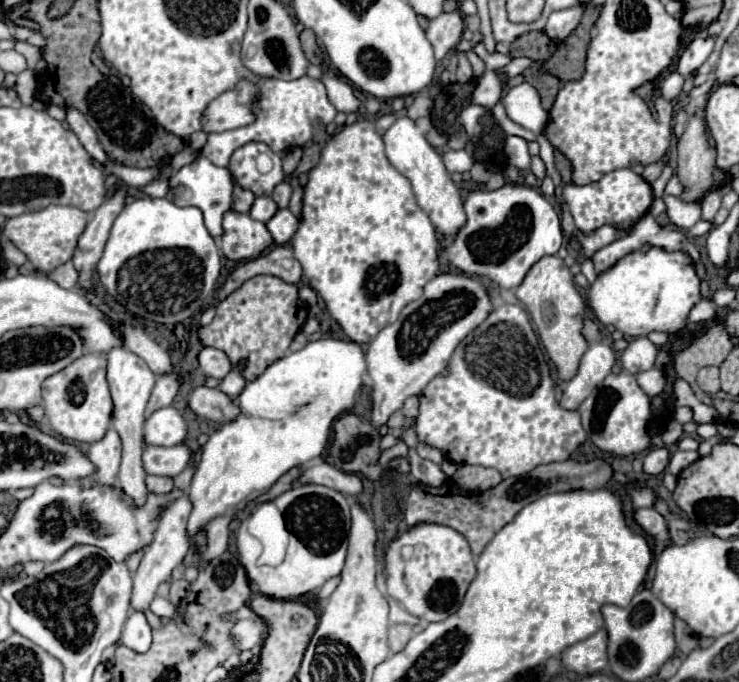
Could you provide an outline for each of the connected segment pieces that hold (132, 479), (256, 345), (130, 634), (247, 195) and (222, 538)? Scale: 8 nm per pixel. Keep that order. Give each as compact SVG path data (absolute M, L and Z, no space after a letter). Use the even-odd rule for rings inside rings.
M115 347L107 355L107 381L113 397L113 417L111 417L111 427L121 435L123 439L123 459L121 459L121 469L119 469L119 485L121 489L137 503L145 503L147 487L145 487L145 469L141 463L141 453L143 453L143 423L145 423L145 405L149 401L149 395L155 385L155 375L147 367L139 355L127 351L125 347Z
M257 275L245 281L237 291L225 297L215 311L209 325L199 329L199 339L203 345L221 349L227 353L231 363L247 359L243 377L247 381L257 379L275 359L289 353L289 343L303 327L307 319L307 305L301 303L297 295L297 285L285 283L273 275Z
M133 611L125 623L123 635L121 635L121 643L125 643L127 647L131 647L133 651L145 653L151 645L151 627L145 619L143 613Z
M235 183L235 189L233 189L233 209L239 211L239 213L249 213L253 201L255 201L255 195Z
M223 515L213 519L207 525L207 537L209 537L209 549L205 553L207 559L213 559L221 553L223 547L227 547L227 539L229 539L229 521L233 519L233 515Z

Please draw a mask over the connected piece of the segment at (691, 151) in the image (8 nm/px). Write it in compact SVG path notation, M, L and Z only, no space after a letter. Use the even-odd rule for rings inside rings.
M703 113L689 117L677 145L677 175L685 187L683 201L699 201L713 187L715 149L709 145Z

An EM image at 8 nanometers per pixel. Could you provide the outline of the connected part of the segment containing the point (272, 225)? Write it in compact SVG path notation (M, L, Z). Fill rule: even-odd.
M279 209L271 221L267 221L267 229L271 231L277 245L289 243L299 227L299 219L289 209Z

